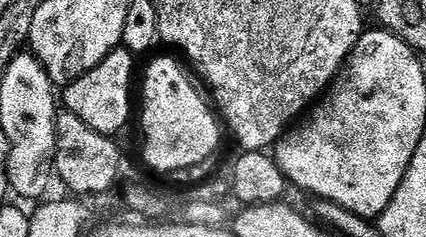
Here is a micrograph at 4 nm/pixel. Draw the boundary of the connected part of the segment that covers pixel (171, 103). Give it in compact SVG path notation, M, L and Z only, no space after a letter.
M154 59L144 70L144 83L138 86L138 118L140 114L145 164L160 174L202 165L219 148L220 130L222 134L221 123L209 106L174 59Z

